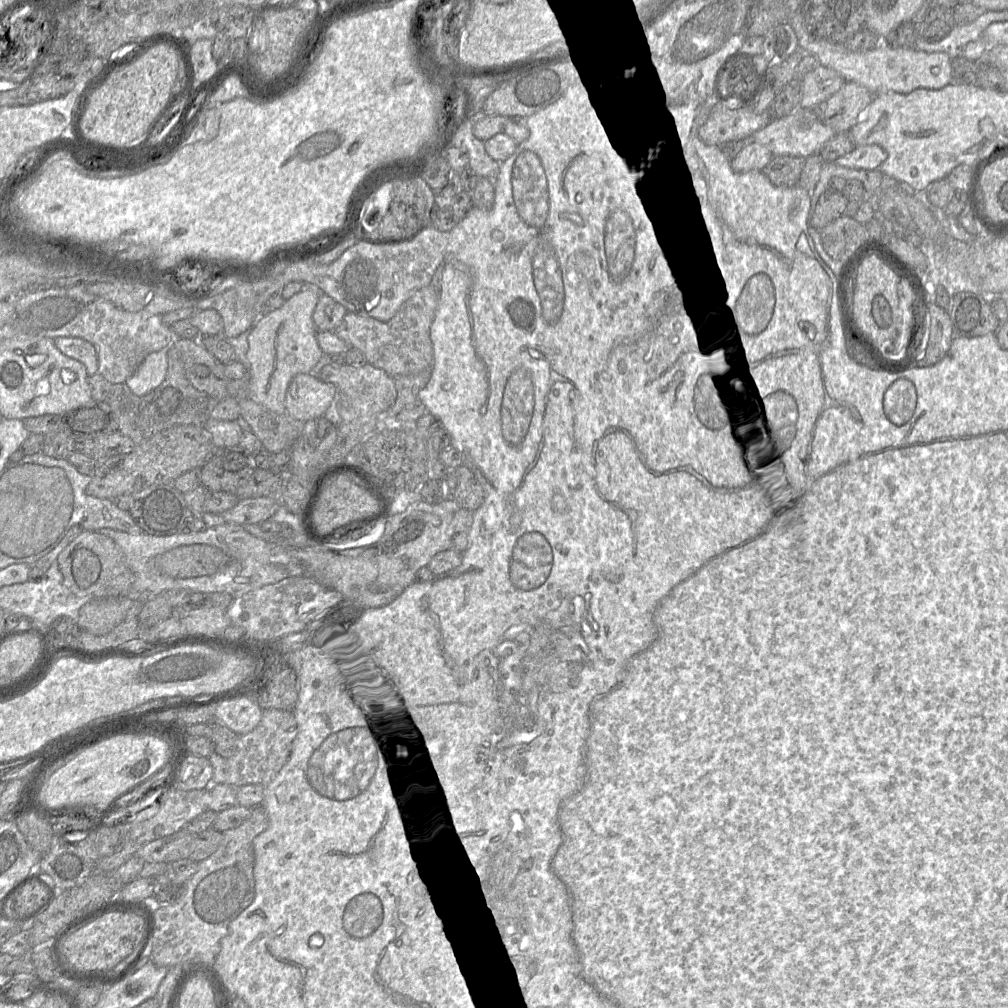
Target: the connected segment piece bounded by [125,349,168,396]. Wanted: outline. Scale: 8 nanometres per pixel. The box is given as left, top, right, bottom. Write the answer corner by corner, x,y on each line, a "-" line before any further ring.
167,349
152,352
125,383
135,395
145,395
163,382
167,368

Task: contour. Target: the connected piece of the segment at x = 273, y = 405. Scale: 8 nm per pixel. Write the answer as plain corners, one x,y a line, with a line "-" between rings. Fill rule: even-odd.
305,284
300,292
285,300
280,308
261,315
250,329
247,351
248,396
273,412
286,412
285,398
291,380
300,373
313,372
314,367
324,355
316,338
317,329
313,321
313,313
321,294
324,293
316,285

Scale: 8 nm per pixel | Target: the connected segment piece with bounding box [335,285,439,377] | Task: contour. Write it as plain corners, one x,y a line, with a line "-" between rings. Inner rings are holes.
429,285
412,294
389,321
347,312
335,332
349,347
359,349
367,363
383,369
392,377
417,374
430,368
432,373
430,330
438,304
439,290

